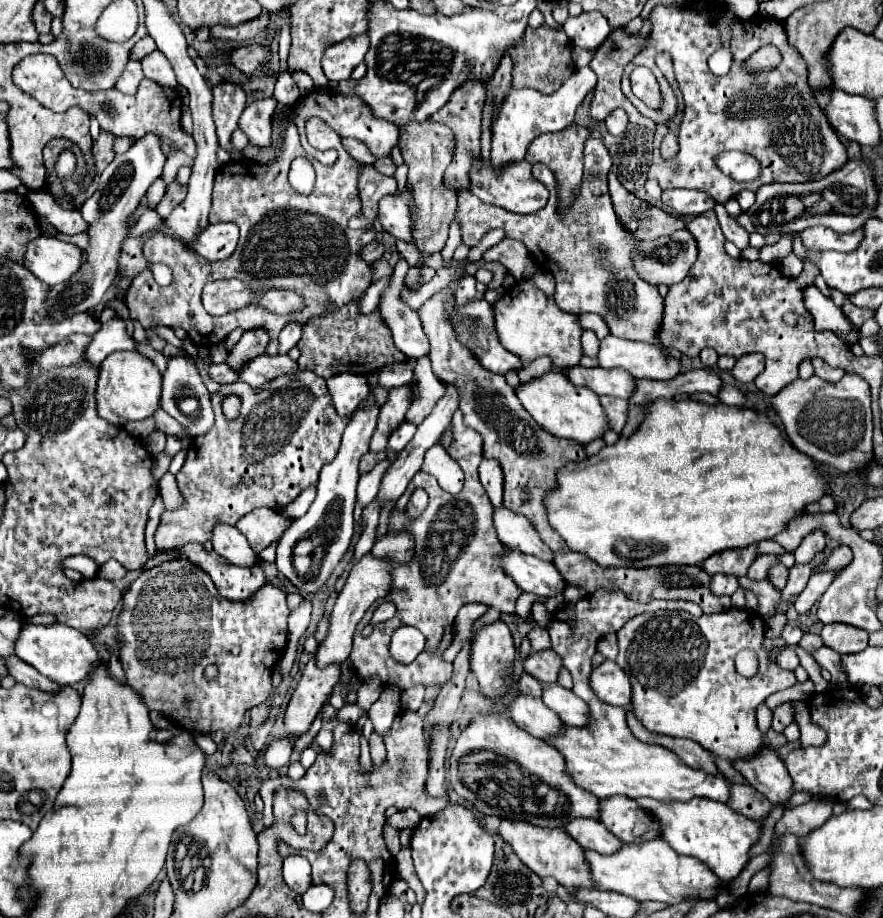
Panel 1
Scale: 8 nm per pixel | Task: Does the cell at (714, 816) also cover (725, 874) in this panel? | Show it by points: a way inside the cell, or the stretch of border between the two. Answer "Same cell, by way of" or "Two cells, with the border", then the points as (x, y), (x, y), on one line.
Same cell, by way of (724, 865)

